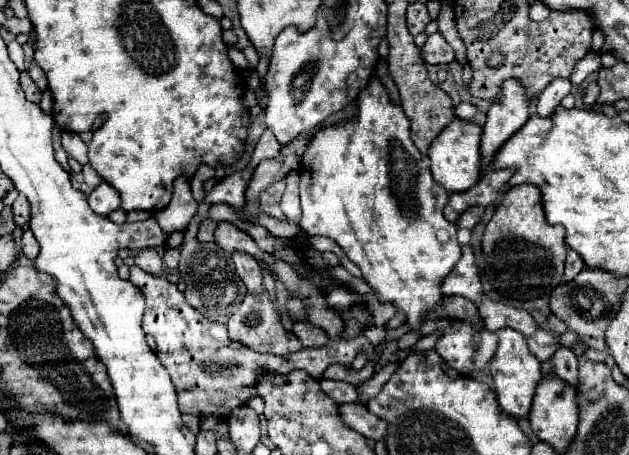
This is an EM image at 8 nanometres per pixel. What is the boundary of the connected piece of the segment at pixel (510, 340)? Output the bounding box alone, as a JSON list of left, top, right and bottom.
[490,330,542,420]

